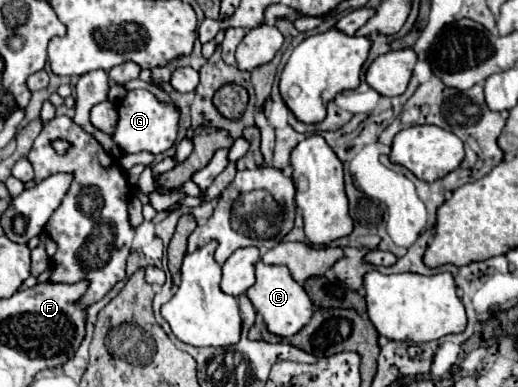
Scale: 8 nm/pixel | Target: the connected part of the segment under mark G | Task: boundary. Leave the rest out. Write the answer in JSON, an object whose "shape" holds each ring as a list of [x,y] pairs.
{"shape":[[[134,89],[128,91],[126,97],[116,103],[118,111],[118,123],[114,129],[114,143],[124,151],[124,153],[140,153],[148,151],[152,155],[168,151],[178,137],[178,123],[180,123],[180,111],[174,103],[162,103],[156,99],[154,93],[148,89]]]}

